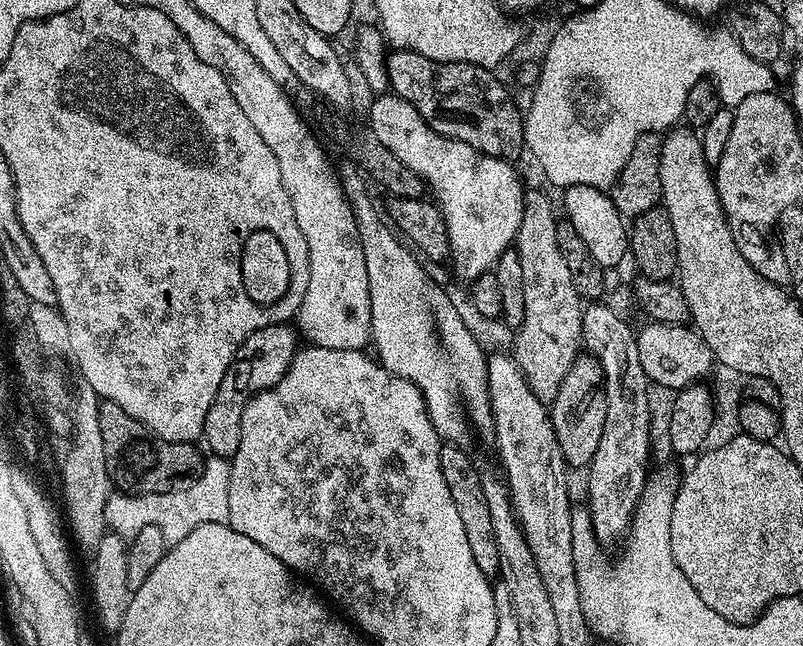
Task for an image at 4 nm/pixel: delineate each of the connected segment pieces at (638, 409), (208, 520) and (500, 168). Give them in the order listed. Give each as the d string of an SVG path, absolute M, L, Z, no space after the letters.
M592 304L583 309L582 344L604 368L602 407L605 425L602 438L594 452L588 473L588 501L586 507L592 514L592 528L601 542L623 537L629 531L632 515L640 501L644 484L648 480L648 423L652 412L648 409L648 375L638 362L636 332L618 313L604 304Z
M212 458L204 465L203 472L189 488L180 492L158 494L112 494L105 508L105 522L117 536L131 538L142 526L158 526L162 530L165 545L182 542L190 530L198 530L203 524L223 524L228 518L228 491L230 490L230 464L224 458Z
M380 94L372 101L372 108L366 115L366 120L372 123L371 135L376 141L398 162L402 162L424 181L431 199L440 210L443 235L448 238L448 255L450 265L456 271L456 276L465 282L477 280L483 272L489 271L495 265L496 260L507 248L513 247L516 239L516 231L522 222L526 191L520 185L520 176L511 167L509 161L500 159L499 156L487 156L478 150L474 150L466 142L458 142L449 136L443 136L435 132L406 102L395 94Z

